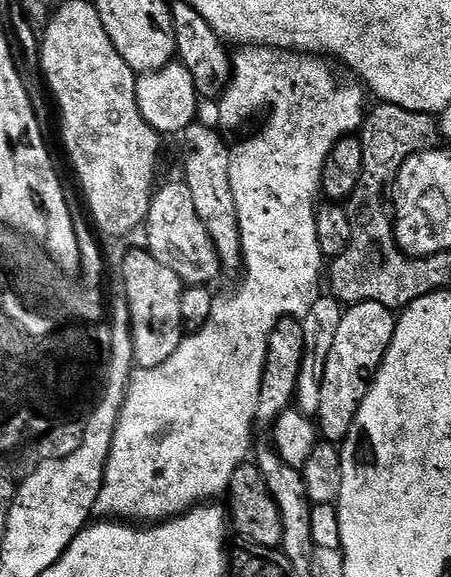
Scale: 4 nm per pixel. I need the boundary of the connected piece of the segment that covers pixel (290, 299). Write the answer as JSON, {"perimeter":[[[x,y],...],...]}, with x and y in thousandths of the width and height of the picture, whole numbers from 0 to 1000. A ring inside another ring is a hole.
{"perimeter":[[[552,78],[525,83],[521,90],[512,94],[514,139],[508,140],[483,175],[490,213],[506,224],[523,224],[530,217],[545,215],[565,196],[576,196],[583,189],[594,194],[594,205],[588,206],[576,231],[545,239],[534,251],[517,250],[510,258],[514,269],[510,276],[510,331],[519,331],[519,359],[528,359],[528,393],[532,395],[537,442],[541,444],[537,454],[541,482],[525,490],[523,503],[517,508],[506,508],[499,515],[492,515],[492,511],[479,515],[461,558],[443,570],[419,575],[399,593],[395,608],[386,608],[386,615],[377,615],[377,622],[368,622],[368,629],[359,629],[339,640],[295,638],[293,653],[284,660],[284,683],[275,688],[275,704],[253,747],[253,768],[244,775],[244,789],[231,811],[226,851],[213,867],[208,889],[222,899],[255,899],[268,906],[353,906],[373,901],[375,896],[395,896],[401,889],[437,880],[463,865],[479,865],[486,854],[490,860],[503,849],[510,823],[519,823],[519,816],[528,816],[528,809],[552,797],[563,778],[559,744],[563,745],[568,737],[572,678],[581,671],[581,643],[590,629],[594,582],[601,581],[608,567],[625,553],[674,549],[678,539],[687,539],[687,532],[696,532],[696,525],[714,513],[710,487],[714,494],[714,468],[721,464],[723,447],[707,432],[705,402],[698,399],[705,360],[701,340],[707,343],[714,334],[710,312],[718,302],[718,284],[732,269],[732,262],[763,237],[783,236],[807,215],[812,201],[812,187],[807,189],[809,149],[787,139],[780,139],[783,142],[761,140],[727,114],[734,111],[725,104],[698,95],[645,92],[632,85],[599,85],[592,78]]]}

